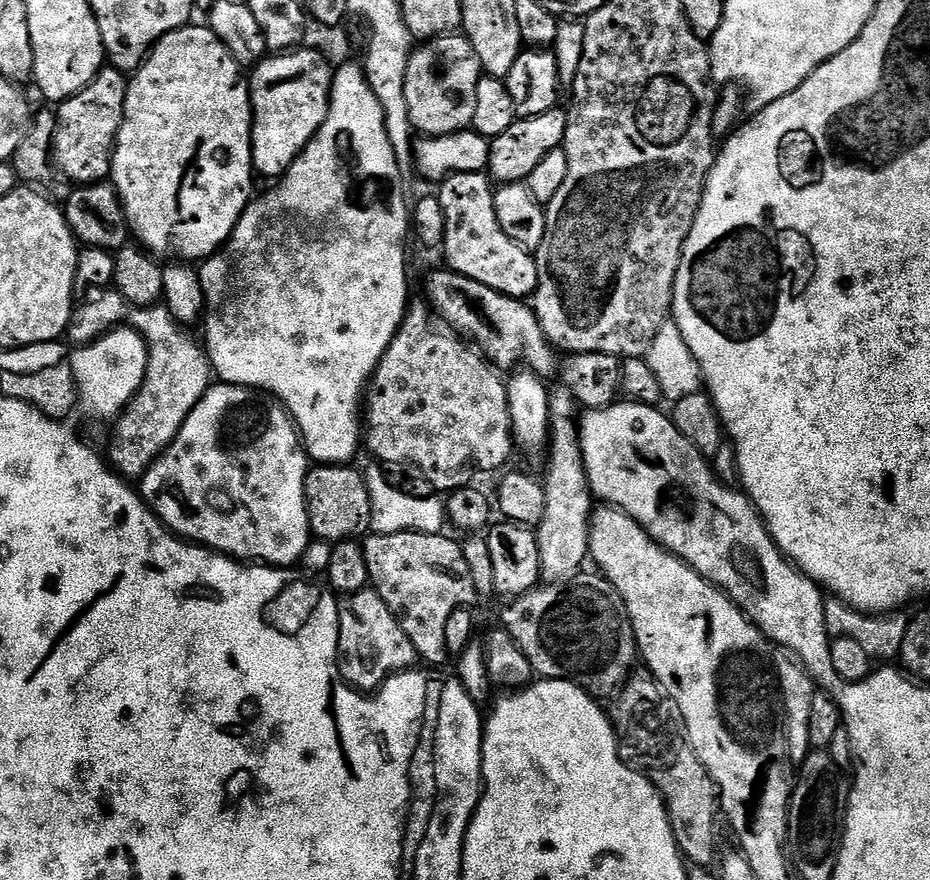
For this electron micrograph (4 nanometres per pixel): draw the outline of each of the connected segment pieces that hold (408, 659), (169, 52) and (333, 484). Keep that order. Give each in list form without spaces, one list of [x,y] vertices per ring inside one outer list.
[[[371,586],[343,597],[340,604],[338,652],[342,657],[338,667],[343,683],[364,694],[375,693],[389,676],[411,669],[415,665],[412,663],[418,660],[400,621]]]
[[[207,26],[195,28],[177,28],[176,31],[163,36],[152,51],[148,53],[148,59],[136,69],[128,82],[126,94],[126,106],[124,107],[124,121],[116,135],[116,146],[112,150],[112,174],[111,183],[116,185],[116,191],[120,194],[120,201],[124,204],[124,216],[128,219],[128,227],[131,235],[136,236],[141,245],[153,257],[169,256],[172,262],[203,262],[219,253],[227,244],[232,232],[236,229],[236,223],[240,215],[248,209],[253,199],[252,176],[252,97],[249,85],[240,77],[242,65],[232,56],[232,51],[217,38],[216,33]]]
[[[316,466],[304,483],[304,500],[308,504],[308,527],[313,537],[339,542],[369,535],[372,526],[372,503],[368,483],[352,466]]]

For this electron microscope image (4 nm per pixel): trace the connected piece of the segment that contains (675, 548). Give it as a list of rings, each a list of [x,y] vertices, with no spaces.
[[[624,398],[605,408],[585,411],[579,417],[584,479],[592,496],[625,512],[656,544],[691,566],[712,587],[720,589],[771,643],[773,640],[781,644],[785,653],[799,660],[813,681],[820,682],[823,676],[831,677],[832,664],[826,658],[825,645],[820,645],[816,637],[821,589],[793,567],[776,547],[751,501],[739,491],[723,488],[708,469],[709,461],[693,444],[686,442],[686,438],[682,438],[672,425],[671,415],[664,413],[663,416],[660,410],[651,404],[637,404]]]

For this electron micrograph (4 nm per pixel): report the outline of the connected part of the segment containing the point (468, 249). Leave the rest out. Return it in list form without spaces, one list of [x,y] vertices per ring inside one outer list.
[[[458,172],[447,177],[439,188],[438,199],[444,211],[442,253],[444,252],[445,258],[448,259],[447,267],[466,278],[474,278],[490,286],[496,292],[505,292],[506,295],[517,298],[531,297],[538,286],[536,257],[529,249],[521,248],[513,242],[498,222],[498,214],[494,210],[493,181],[484,172]]]

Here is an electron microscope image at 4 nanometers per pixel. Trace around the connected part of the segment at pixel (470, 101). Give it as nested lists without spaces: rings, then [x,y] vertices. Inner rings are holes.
[[[449,34],[439,38],[433,38],[420,49],[417,47],[408,59],[408,69],[405,74],[406,106],[409,110],[409,122],[411,127],[420,134],[433,136],[449,136],[452,132],[462,132],[472,128],[474,118],[474,106],[476,105],[476,91],[478,82],[482,79],[480,60],[472,54],[472,45],[468,43],[468,37],[463,34]]]

